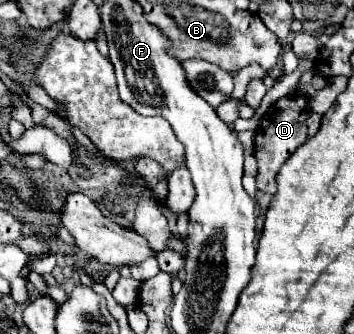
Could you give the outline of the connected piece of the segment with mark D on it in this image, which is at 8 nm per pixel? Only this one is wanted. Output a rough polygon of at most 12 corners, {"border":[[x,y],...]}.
{"border":[[309,98],[277,100],[255,132],[257,190],[307,140]]}

